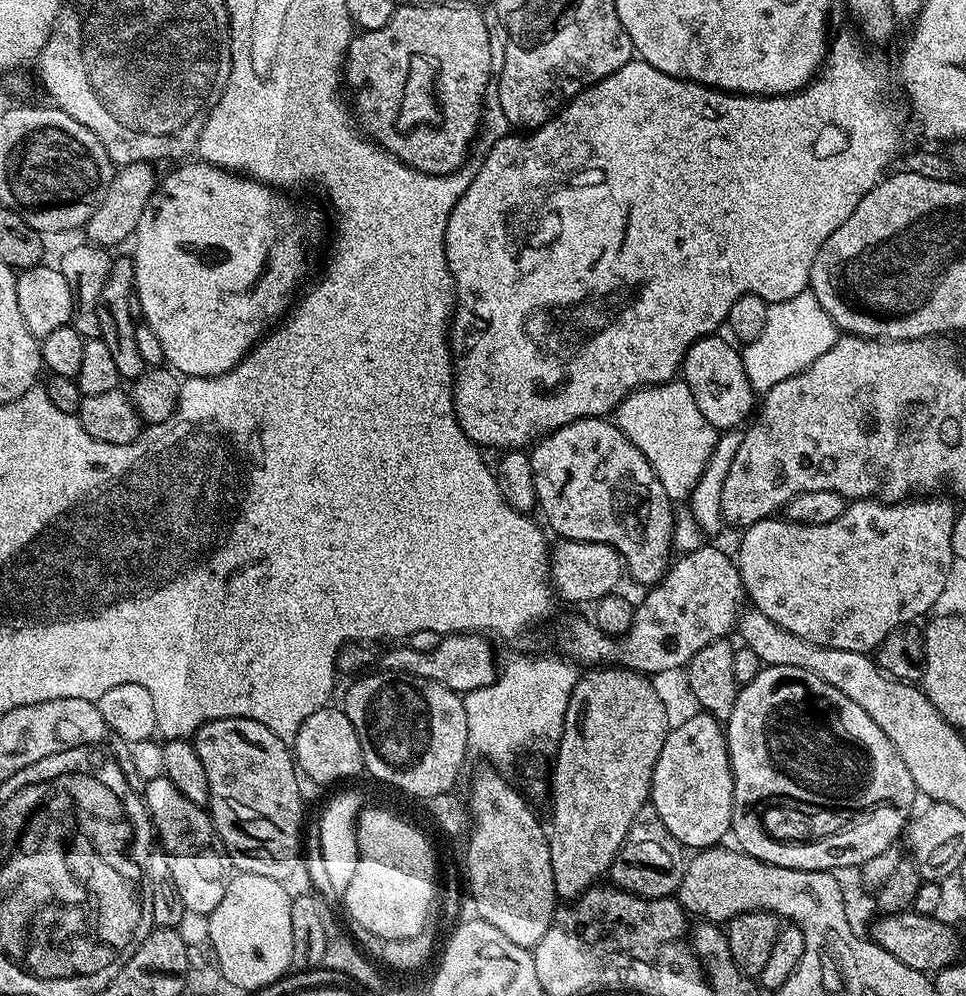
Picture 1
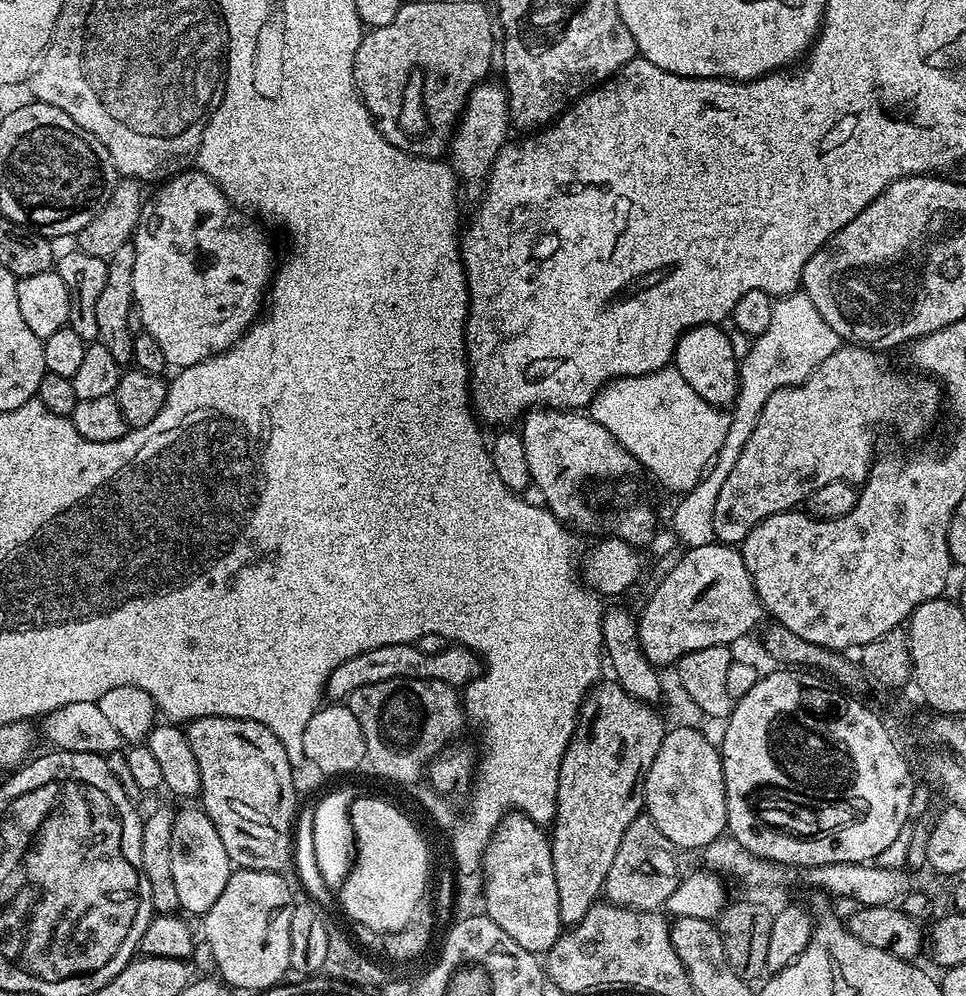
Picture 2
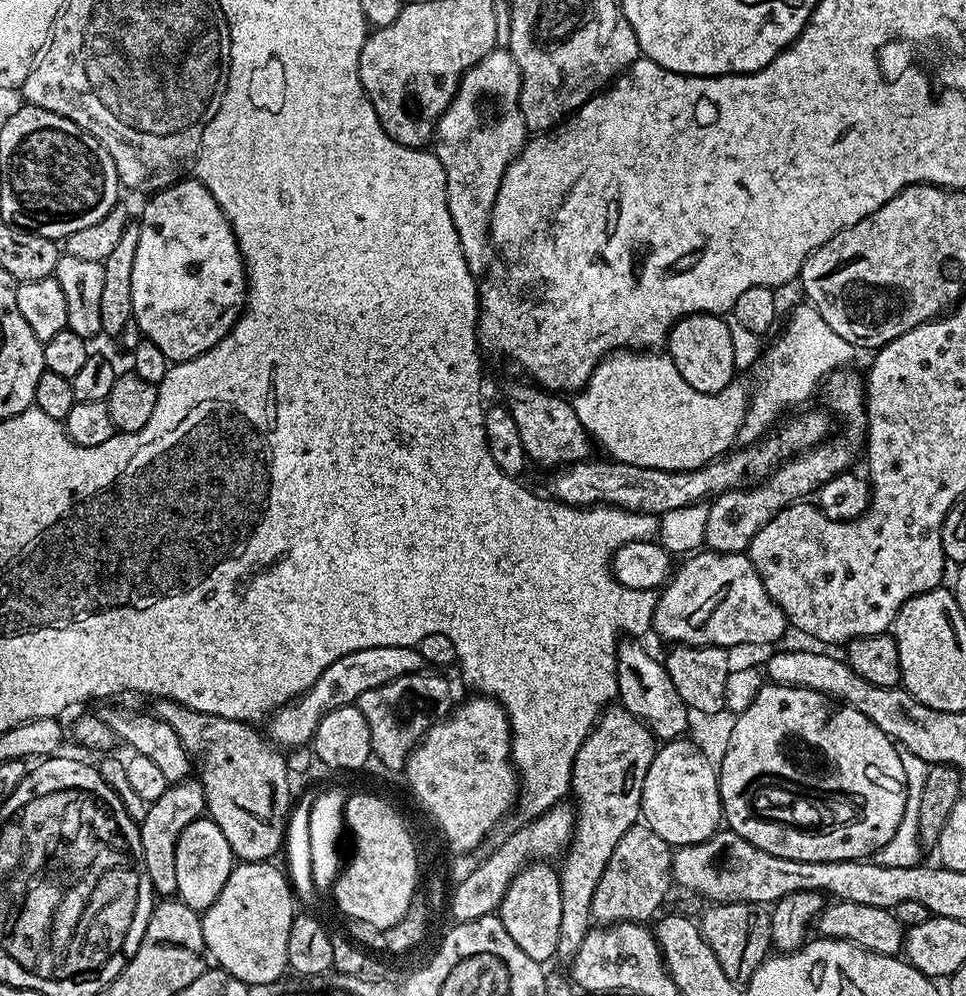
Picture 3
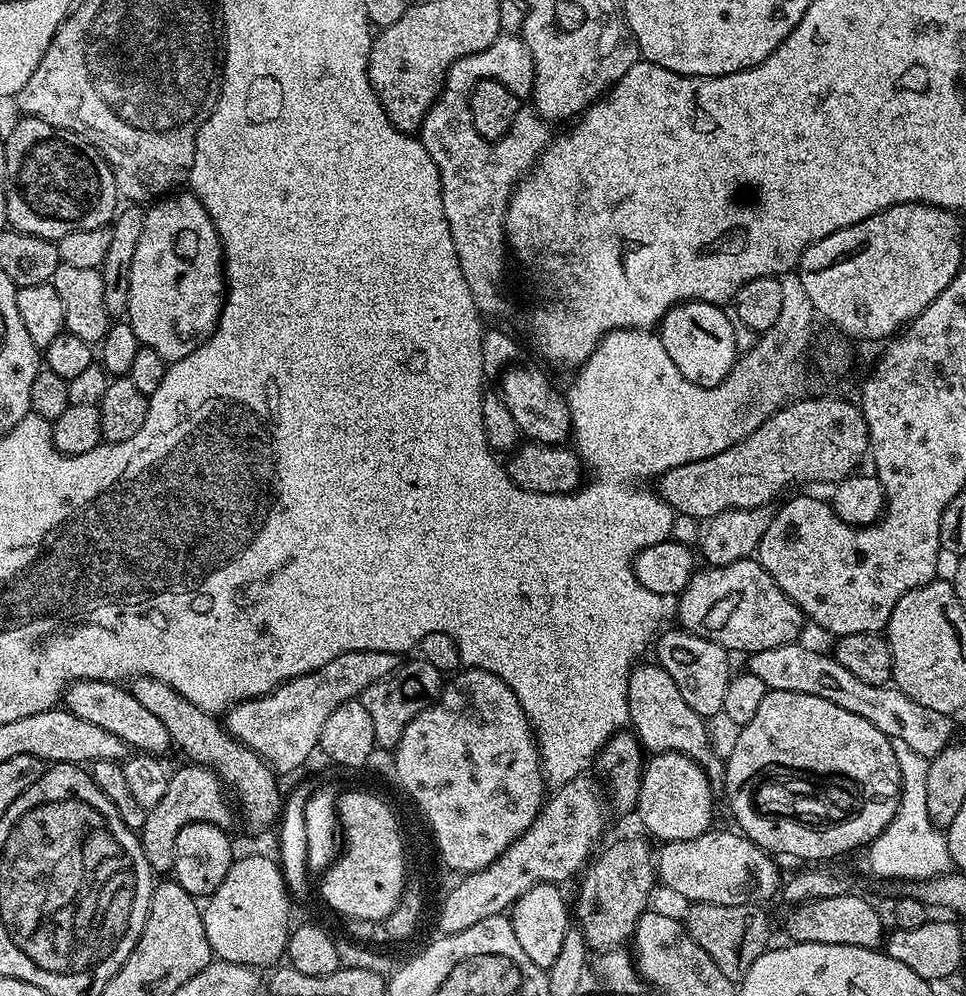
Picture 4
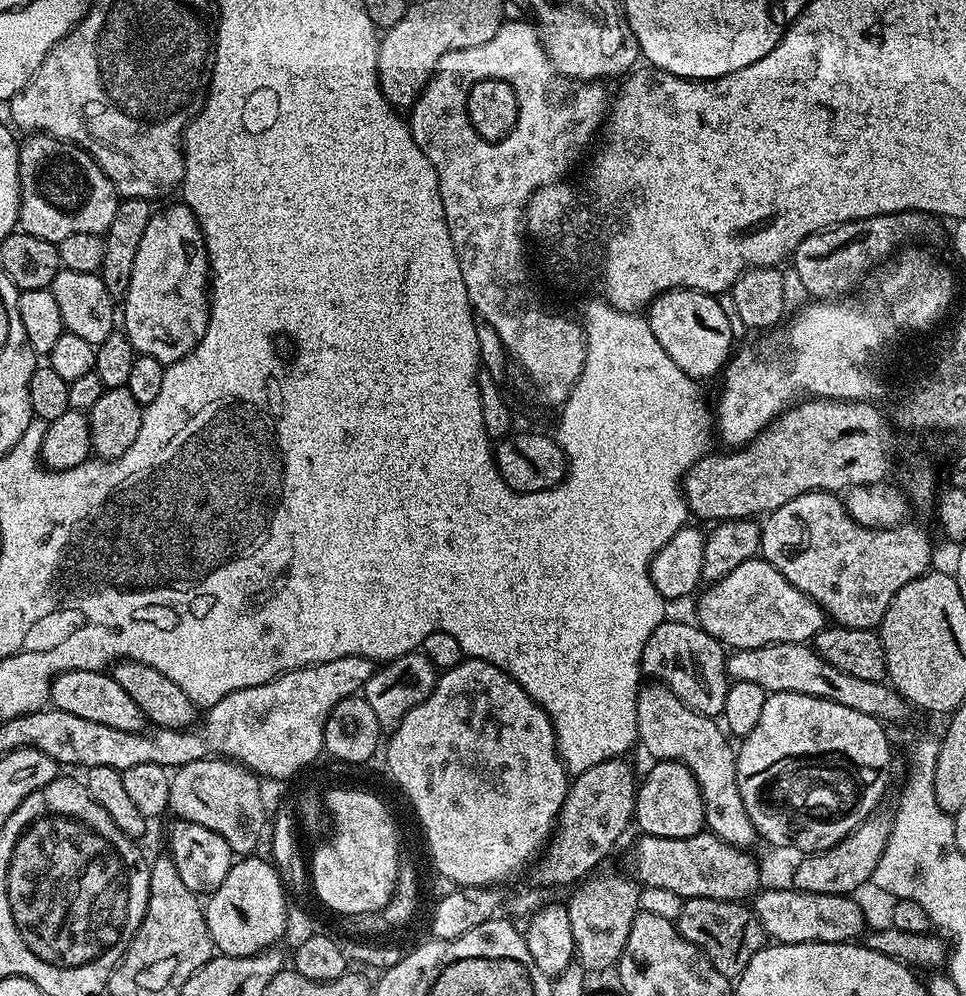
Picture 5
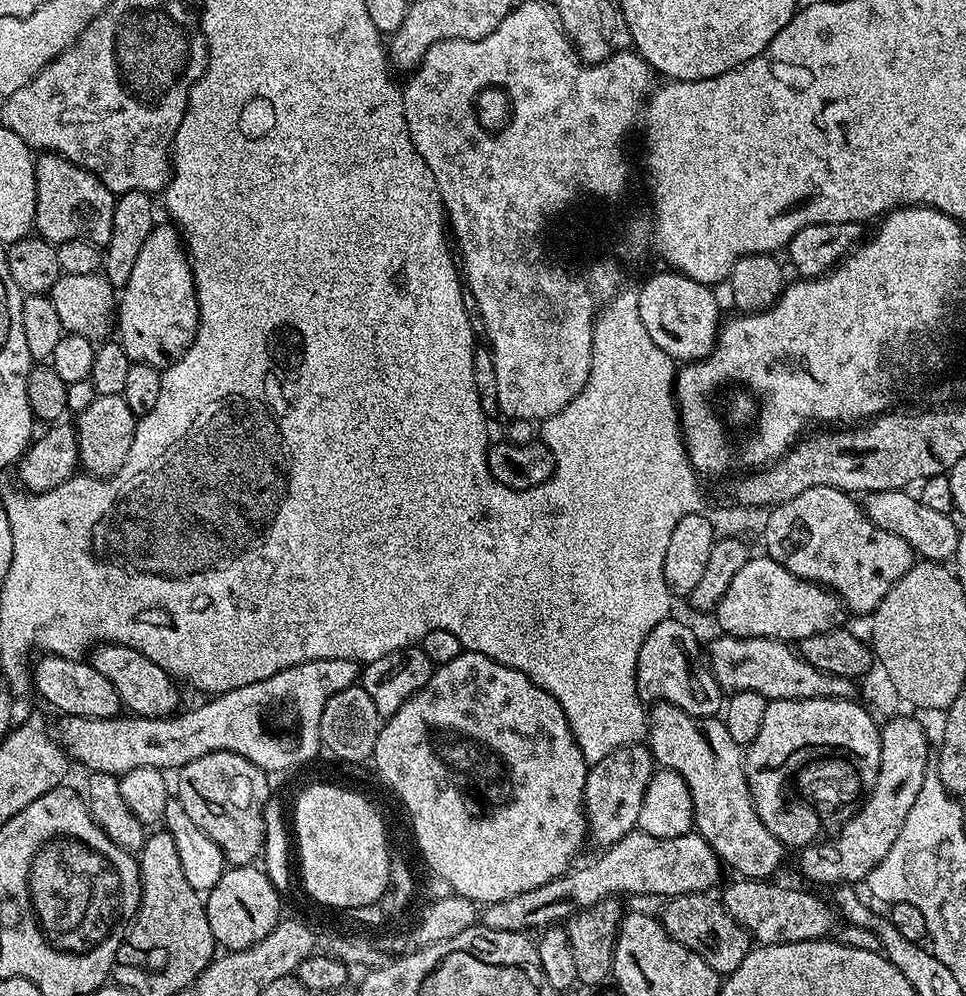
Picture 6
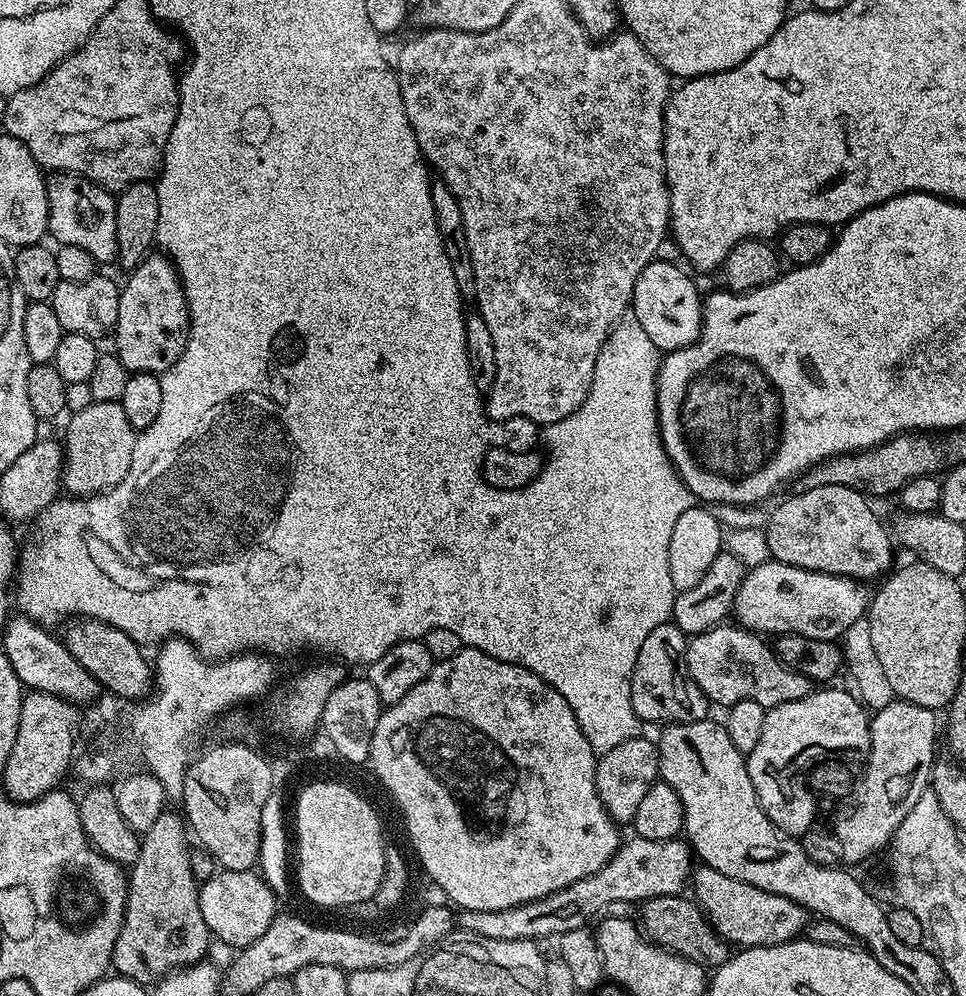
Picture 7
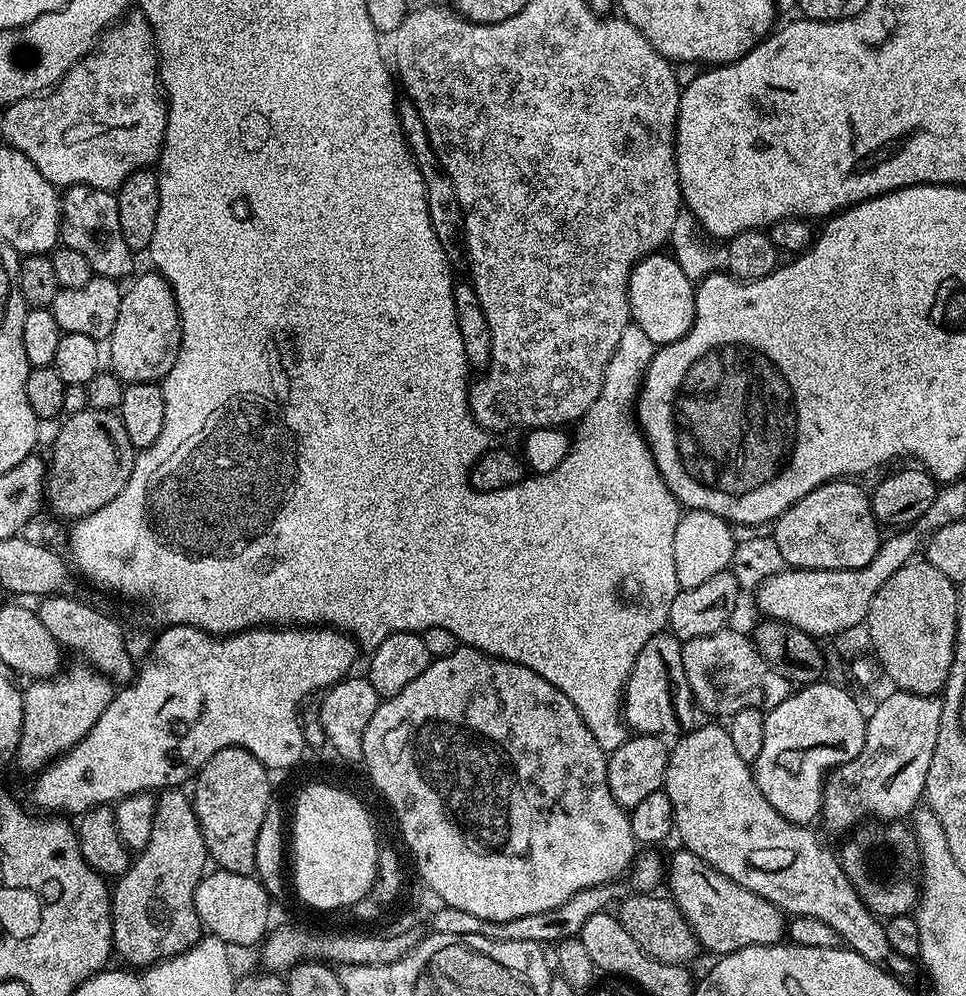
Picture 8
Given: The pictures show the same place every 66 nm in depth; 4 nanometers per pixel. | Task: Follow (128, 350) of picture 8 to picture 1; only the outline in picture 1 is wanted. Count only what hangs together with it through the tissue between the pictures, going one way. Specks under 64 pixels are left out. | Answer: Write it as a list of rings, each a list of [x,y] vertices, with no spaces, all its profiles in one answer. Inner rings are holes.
[[[184,162],[173,167],[176,169],[165,180],[163,177],[157,183],[156,191],[148,199],[138,218],[138,226],[134,233],[134,241],[136,240],[134,295],[141,303],[143,323],[148,324],[150,330],[154,330],[154,334],[158,334],[158,342],[162,342],[165,361],[181,377],[221,376],[234,366],[238,366],[241,360],[268,335],[270,329],[281,323],[282,317],[289,311],[290,305],[297,295],[296,287],[300,283],[302,283],[301,285],[305,283],[304,275],[308,272],[308,243],[312,240],[312,224],[302,213],[288,212],[287,198],[280,193],[283,191],[277,190],[273,185],[264,184],[261,180],[254,180],[251,176],[227,172],[224,168],[216,168],[212,164],[188,163],[192,162]]]

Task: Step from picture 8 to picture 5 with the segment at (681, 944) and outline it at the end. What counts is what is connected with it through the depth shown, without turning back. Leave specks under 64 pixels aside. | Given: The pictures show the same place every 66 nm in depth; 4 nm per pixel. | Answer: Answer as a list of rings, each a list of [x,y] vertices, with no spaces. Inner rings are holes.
[[[690,898],[681,903],[680,913],[674,916],[676,929],[694,942],[710,958],[714,970],[729,978],[738,978],[750,966],[754,954],[765,947],[764,927],[756,913],[747,903],[735,900],[715,900],[714,898]]]

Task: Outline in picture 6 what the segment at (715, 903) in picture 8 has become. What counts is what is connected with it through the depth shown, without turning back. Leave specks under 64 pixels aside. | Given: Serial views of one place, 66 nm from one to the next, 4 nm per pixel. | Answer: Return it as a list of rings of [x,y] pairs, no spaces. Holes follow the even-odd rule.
[[[736,878],[722,895],[723,906],[730,918],[741,924],[757,945],[822,940],[837,927],[838,916],[829,901],[827,904],[822,897],[812,892],[803,892],[800,888],[787,888],[784,884],[772,883],[776,882],[771,879]]]

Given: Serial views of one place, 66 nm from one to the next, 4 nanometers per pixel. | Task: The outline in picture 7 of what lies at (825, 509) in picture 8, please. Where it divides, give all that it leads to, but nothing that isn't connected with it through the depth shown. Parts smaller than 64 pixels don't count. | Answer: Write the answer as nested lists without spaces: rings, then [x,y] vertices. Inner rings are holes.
[[[833,484],[818,486],[817,488],[805,488],[797,491],[797,493],[797,496],[782,501],[776,509],[771,509],[766,529],[771,559],[815,572],[849,576],[851,580],[861,582],[869,582],[868,580],[874,579],[875,576],[877,578],[883,577],[893,567],[893,537],[886,524],[883,524],[876,517],[875,510],[867,504],[869,501],[866,499],[865,493],[858,491],[857,488],[834,486]]]

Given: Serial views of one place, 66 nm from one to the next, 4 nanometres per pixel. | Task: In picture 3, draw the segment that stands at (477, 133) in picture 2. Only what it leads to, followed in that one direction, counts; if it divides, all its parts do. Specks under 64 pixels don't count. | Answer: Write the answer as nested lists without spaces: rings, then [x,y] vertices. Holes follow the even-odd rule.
[[[493,50],[460,79],[460,85],[450,106],[436,123],[434,151],[438,162],[442,162],[442,170],[446,170],[446,202],[450,206],[450,218],[454,218],[454,230],[458,230],[458,242],[462,242],[466,266],[470,266],[472,275],[477,278],[483,277],[494,259],[488,227],[490,214],[494,210],[494,198],[498,198],[498,190],[502,186],[502,174],[506,174],[510,162],[523,150],[530,136],[520,113],[519,99],[520,71],[514,58],[506,50]],[[480,100],[492,100],[493,106],[496,107],[496,121],[493,124],[484,124],[483,118],[480,117]]]

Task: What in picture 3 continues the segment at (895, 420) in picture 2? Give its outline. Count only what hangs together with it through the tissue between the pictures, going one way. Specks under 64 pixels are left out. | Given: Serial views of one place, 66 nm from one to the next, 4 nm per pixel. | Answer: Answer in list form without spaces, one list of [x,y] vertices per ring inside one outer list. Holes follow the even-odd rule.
[[[837,370],[831,376],[825,379],[822,385],[822,396],[824,392],[824,400],[827,411],[833,417],[840,419],[840,424],[844,427],[844,436],[829,439],[827,442],[816,445],[814,448],[808,449],[807,452],[800,452],[791,460],[781,463],[770,475],[764,477],[755,486],[741,486],[731,492],[723,492],[720,496],[715,497],[708,504],[708,513],[706,514],[706,538],[705,545],[714,552],[742,552],[747,553],[750,542],[754,538],[754,534],[758,534],[758,530],[762,526],[766,526],[766,522],[770,522],[770,518],[777,516],[784,508],[803,501],[808,496],[815,493],[826,482],[833,480],[839,472],[849,471],[853,467],[852,459],[856,456],[856,451],[861,451],[862,445],[866,440],[866,429],[868,427],[868,414],[866,411],[866,384],[856,372],[848,372],[852,370]]]

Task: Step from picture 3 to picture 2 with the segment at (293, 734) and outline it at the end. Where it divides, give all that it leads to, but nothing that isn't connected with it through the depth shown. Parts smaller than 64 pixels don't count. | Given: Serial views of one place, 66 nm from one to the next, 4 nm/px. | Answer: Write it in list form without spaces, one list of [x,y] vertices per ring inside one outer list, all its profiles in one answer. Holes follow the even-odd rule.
[[[395,644],[394,646],[378,646],[374,650],[366,650],[354,658],[346,658],[334,674],[330,674],[326,696],[332,702],[344,702],[354,690],[362,690],[362,686],[374,686],[374,682],[390,682],[394,678],[403,680],[437,680],[443,684],[461,686],[471,685],[477,679],[482,664],[476,653],[469,648],[449,646],[438,654],[422,654],[415,644]]]

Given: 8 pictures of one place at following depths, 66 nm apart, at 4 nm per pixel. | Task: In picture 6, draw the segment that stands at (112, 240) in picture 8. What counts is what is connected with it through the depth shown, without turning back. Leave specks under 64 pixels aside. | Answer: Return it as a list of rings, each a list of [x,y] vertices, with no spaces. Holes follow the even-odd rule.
[[[41,151],[35,161],[35,231],[55,245],[67,240],[88,240],[92,244],[107,246],[114,226],[114,193],[93,172],[87,172],[56,152]]]

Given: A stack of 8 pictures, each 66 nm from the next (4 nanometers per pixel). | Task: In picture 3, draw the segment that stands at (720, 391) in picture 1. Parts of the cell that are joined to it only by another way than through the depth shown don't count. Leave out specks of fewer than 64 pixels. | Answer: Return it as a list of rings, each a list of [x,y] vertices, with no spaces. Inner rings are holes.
[[[694,314],[693,316],[683,316],[675,326],[668,331],[666,341],[666,354],[678,366],[678,374],[694,386],[694,390],[699,392],[720,392],[728,384],[733,383],[736,372],[736,344],[732,341],[733,329],[726,326],[726,322],[719,316],[710,314]]]

